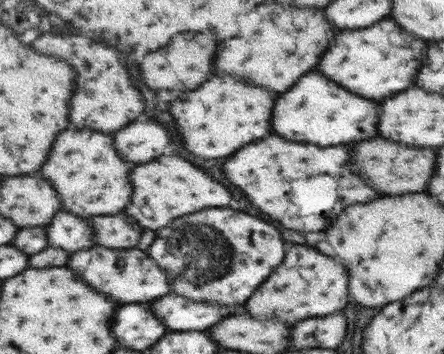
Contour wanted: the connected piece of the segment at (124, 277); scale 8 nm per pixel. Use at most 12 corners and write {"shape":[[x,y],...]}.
{"shape":[[97,244],[65,266],[121,305],[171,294],[147,252]]}

